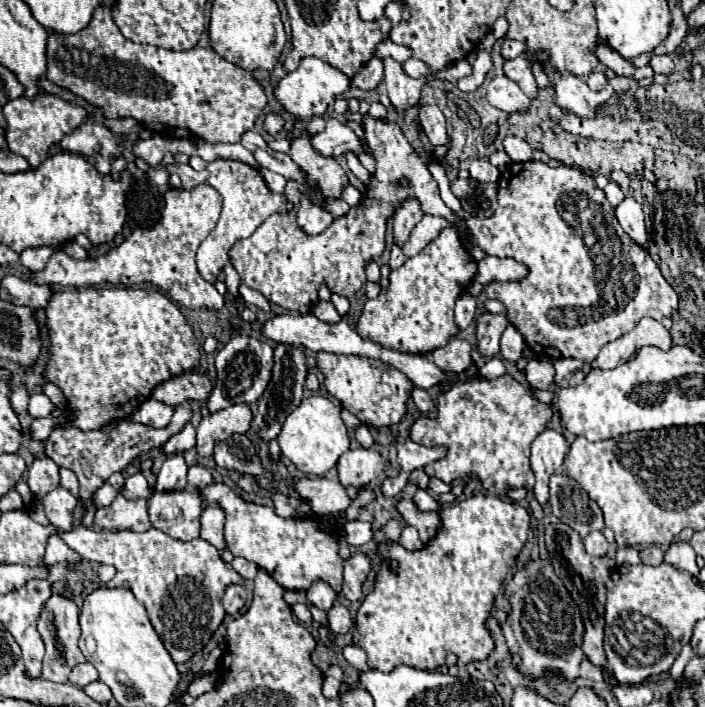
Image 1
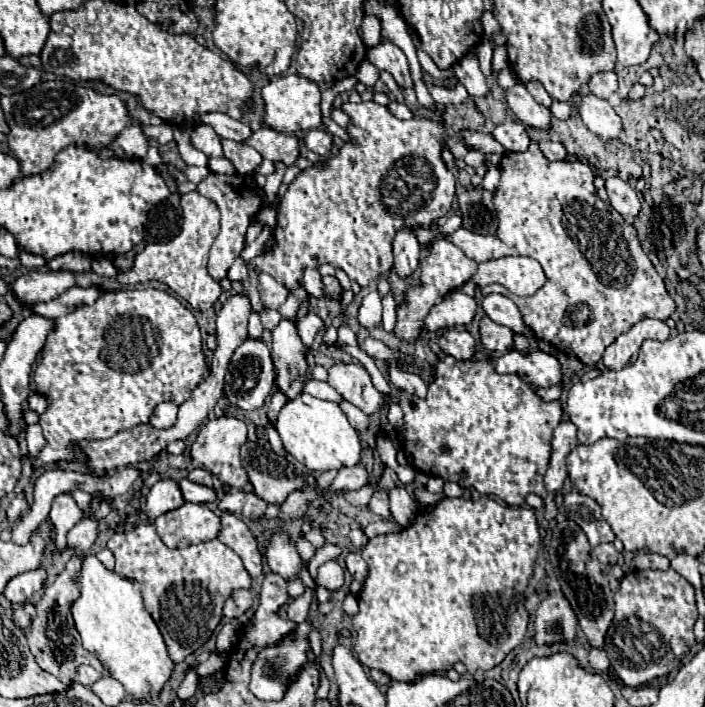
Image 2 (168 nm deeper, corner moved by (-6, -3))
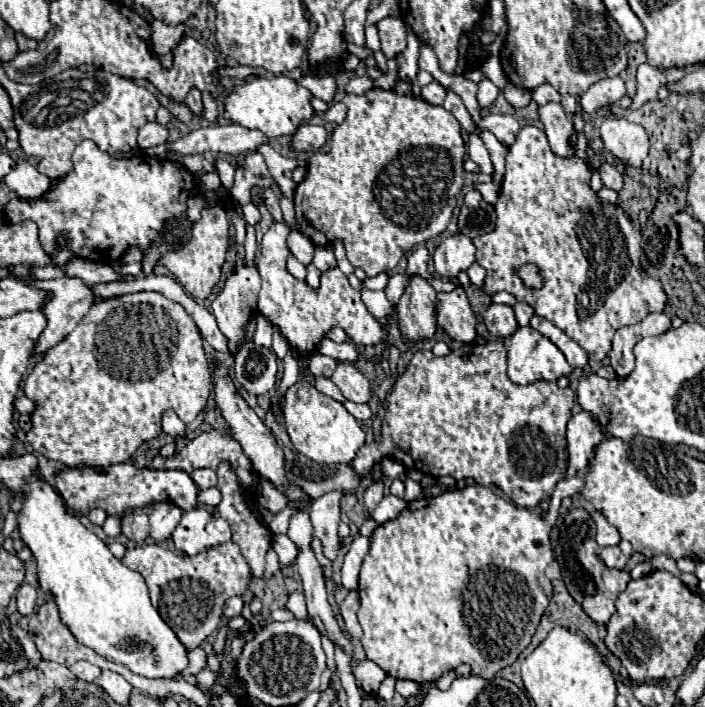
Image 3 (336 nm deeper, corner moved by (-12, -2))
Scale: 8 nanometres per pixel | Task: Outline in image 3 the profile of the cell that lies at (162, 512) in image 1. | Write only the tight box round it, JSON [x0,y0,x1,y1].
[172,507,232,555]

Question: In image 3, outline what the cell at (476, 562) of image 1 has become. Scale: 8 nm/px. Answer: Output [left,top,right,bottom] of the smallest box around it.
[358,485,554,683]

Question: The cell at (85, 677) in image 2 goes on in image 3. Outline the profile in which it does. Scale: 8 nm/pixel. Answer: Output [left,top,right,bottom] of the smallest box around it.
[70,661,100,681]

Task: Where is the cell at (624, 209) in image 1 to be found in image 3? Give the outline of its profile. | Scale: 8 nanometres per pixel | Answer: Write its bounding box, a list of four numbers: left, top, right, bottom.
[598,163,624,191]

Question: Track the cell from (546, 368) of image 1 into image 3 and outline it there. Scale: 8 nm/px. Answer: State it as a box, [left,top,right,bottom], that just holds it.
[508,325,574,385]

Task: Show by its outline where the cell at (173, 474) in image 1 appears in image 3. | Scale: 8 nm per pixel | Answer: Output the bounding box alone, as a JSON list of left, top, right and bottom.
[150,503,182,543]

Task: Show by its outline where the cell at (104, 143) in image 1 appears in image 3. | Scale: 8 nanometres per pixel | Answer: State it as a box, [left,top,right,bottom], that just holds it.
[138,123,168,149]

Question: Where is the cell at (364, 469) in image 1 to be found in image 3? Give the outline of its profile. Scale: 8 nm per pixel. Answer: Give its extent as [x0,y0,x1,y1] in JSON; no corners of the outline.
[310,491,340,561]

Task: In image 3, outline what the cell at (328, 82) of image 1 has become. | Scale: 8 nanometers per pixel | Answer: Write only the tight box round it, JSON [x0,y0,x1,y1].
[222,75,314,137]

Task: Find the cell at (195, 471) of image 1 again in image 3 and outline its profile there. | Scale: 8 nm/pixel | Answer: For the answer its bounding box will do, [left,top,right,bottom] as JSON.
[190,469,216,489]

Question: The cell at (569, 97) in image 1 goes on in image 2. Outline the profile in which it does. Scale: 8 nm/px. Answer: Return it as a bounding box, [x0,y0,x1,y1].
[578,94,622,140]

